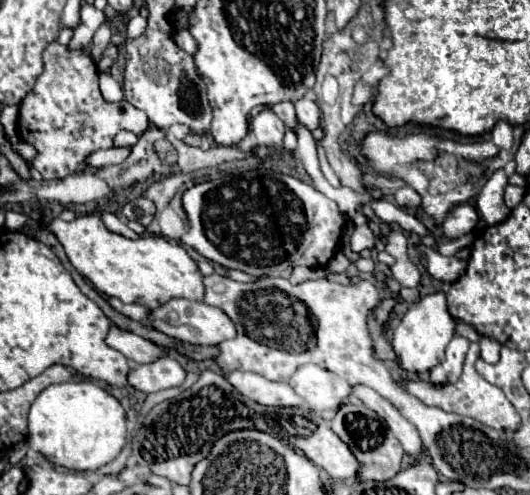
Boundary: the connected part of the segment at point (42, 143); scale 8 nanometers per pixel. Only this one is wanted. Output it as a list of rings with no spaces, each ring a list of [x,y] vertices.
[[[53,41],[45,47],[43,51],[43,73],[37,77],[35,87],[31,89],[31,93],[27,93],[27,97],[19,103],[19,119],[17,119],[17,135],[33,145],[37,149],[35,159],[29,161],[29,165],[33,169],[37,169],[43,179],[63,179],[71,173],[79,173],[85,171],[87,165],[87,157],[99,149],[109,149],[113,147],[113,139],[121,129],[133,131],[133,133],[143,133],[149,127],[149,119],[141,109],[135,109],[131,103],[127,101],[119,101],[119,103],[111,103],[105,101],[99,89],[99,71],[95,61],[83,53],[81,49],[71,51],[69,47]]]

